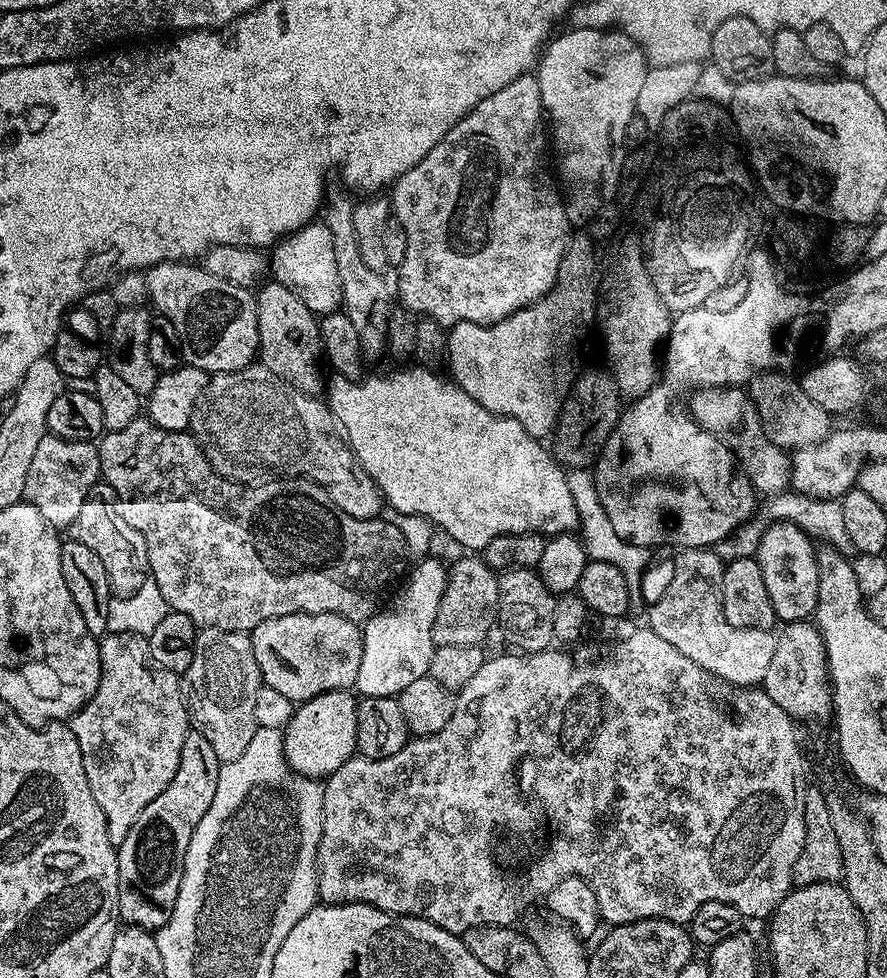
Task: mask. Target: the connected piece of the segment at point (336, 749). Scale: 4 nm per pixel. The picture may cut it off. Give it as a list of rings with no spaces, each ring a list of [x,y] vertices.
[[[351,691],[323,692],[303,701],[293,711],[290,722],[283,728],[286,762],[298,774],[327,778],[353,756],[357,755],[358,700]]]

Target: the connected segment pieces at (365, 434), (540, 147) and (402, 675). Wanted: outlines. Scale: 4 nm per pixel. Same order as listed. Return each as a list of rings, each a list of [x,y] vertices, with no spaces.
[[[416,366],[420,368],[400,368],[397,372],[388,372],[385,376],[365,375],[360,379],[349,379],[343,375],[333,375],[333,380],[326,384],[328,396],[326,396],[327,408],[336,417],[336,423],[342,429],[346,437],[346,443],[352,449],[352,455],[356,457],[357,464],[363,468],[366,475],[371,478],[379,488],[385,505],[388,504],[399,515],[418,515],[429,523],[440,528],[452,540],[457,540],[464,547],[464,550],[482,550],[494,538],[499,536],[517,536],[527,532],[539,532],[545,538],[559,536],[561,534],[572,534],[580,527],[580,512],[574,506],[566,472],[558,463],[555,455],[547,447],[544,448],[539,439],[531,436],[525,428],[514,418],[496,416],[486,406],[474,402],[474,398],[467,396],[454,382],[446,381],[440,377],[439,371],[427,366]]]
[[[529,74],[529,75],[526,75],[526,76],[519,76],[519,77],[518,77],[518,78],[514,78],[514,80],[513,80],[513,81],[512,81],[512,82],[510,82],[510,83],[509,83],[509,84],[507,84],[507,85],[506,85],[506,86],[502,86],[502,90],[494,90],[494,94],[490,94],[490,98],[482,98],[482,102],[478,102],[478,106],[474,106],[474,107],[473,107],[473,108],[472,108],[472,109],[471,109],[471,110],[470,110],[470,114],[466,114],[466,118],[462,118],[462,122],[458,122],[458,126],[454,126],[454,127],[453,127],[453,128],[451,128],[451,129],[450,129],[450,130],[449,130],[449,132],[447,132],[447,134],[446,134],[446,135],[445,135],[445,136],[443,136],[443,137],[442,137],[442,139],[440,139],[440,141],[439,141],[439,142],[438,142],[438,146],[434,146],[434,150],[430,150],[430,154],[426,154],[426,158],[422,158],[422,162],[418,162],[418,166],[414,166],[414,170],[406,170],[406,174],[402,174],[402,175],[401,175],[401,176],[400,176],[400,177],[398,177],[398,179],[397,179],[397,180],[396,180],[396,183],[395,183],[395,184],[393,184],[393,185],[391,185],[391,188],[390,188],[390,203],[391,203],[391,205],[392,205],[392,214],[393,214],[393,217],[394,217],[394,218],[395,218],[395,220],[397,220],[397,221],[398,221],[398,222],[402,222],[402,230],[406,230],[406,258],[405,258],[405,259],[404,259],[404,260],[403,260],[403,262],[402,262],[402,263],[401,263],[401,264],[400,264],[400,265],[399,265],[399,266],[398,266],[398,272],[400,272],[400,300],[399,300],[399,303],[400,303],[400,304],[401,304],[401,305],[403,305],[403,307],[405,307],[405,308],[407,308],[407,309],[408,309],[408,311],[409,311],[409,312],[411,312],[411,313],[413,313],[413,314],[415,314],[415,315],[416,315],[416,316],[417,316],[417,317],[420,317],[420,318],[427,318],[427,319],[430,319],[430,320],[436,320],[436,321],[438,321],[438,322],[439,322],[439,323],[440,323],[440,324],[442,324],[442,325],[445,325],[445,326],[451,326],[451,325],[453,325],[453,324],[457,324],[457,323],[458,323],[458,322],[462,322],[462,321],[463,321],[463,320],[465,320],[465,321],[466,321],[466,322],[474,322],[474,323],[475,323],[475,324],[497,324],[497,322],[498,322],[498,321],[499,321],[499,320],[501,320],[501,319],[502,319],[502,318],[506,318],[506,317],[507,317],[507,316],[509,316],[509,315],[510,315],[510,314],[514,314],[514,313],[515,313],[515,312],[517,312],[517,311],[518,311],[518,310],[522,310],[522,309],[523,309],[523,308],[525,308],[525,307],[526,307],[526,306],[530,306],[530,305],[531,305],[531,304],[532,304],[532,303],[533,303],[533,302],[535,302],[535,301],[536,301],[536,300],[540,300],[540,299],[541,299],[541,298],[543,298],[543,296],[544,296],[544,295],[546,295],[546,294],[547,294],[547,293],[548,293],[548,291],[549,291],[549,290],[551,290],[551,289],[552,289],[552,287],[553,287],[553,286],[554,286],[554,282],[555,282],[555,281],[556,281],[556,279],[557,279],[557,278],[558,278],[558,266],[559,266],[559,265],[560,265],[560,263],[561,263],[561,262],[562,262],[562,258],[563,258],[563,257],[564,257],[564,251],[566,251],[566,250],[567,250],[567,248],[568,248],[568,246],[569,246],[569,243],[570,243],[570,235],[569,235],[569,236],[568,236],[568,227],[570,227],[570,221],[569,221],[569,218],[568,218],[568,210],[567,210],[567,207],[566,207],[566,204],[565,204],[565,201],[564,201],[564,200],[563,200],[563,199],[562,199],[562,192],[561,192],[561,189],[560,189],[560,188],[559,188],[559,187],[558,187],[558,184],[557,184],[557,181],[556,181],[556,180],[555,180],[555,179],[554,179],[554,176],[553,176],[553,180],[554,180],[554,181],[552,181],[552,176],[551,176],[551,174],[550,174],[550,173],[548,173],[548,168],[547,168],[547,166],[546,166],[546,165],[544,165],[544,160],[543,160],[543,156],[544,156],[544,147],[546,147],[546,146],[547,146],[547,147],[549,147],[549,144],[550,144],[550,140],[549,140],[549,137],[548,137],[548,136],[547,136],[547,135],[546,135],[546,113],[545,113],[545,111],[544,111],[544,103],[543,103],[543,102],[542,102],[542,94],[541,94],[541,93],[540,93],[540,87],[539,87],[539,86],[538,86],[538,82],[537,82],[537,81],[536,81],[536,77],[535,77],[535,75],[532,75],[532,74]]]
[[[421,559],[415,565],[417,568],[413,572],[411,569],[403,583],[395,589],[396,597],[392,601],[389,599],[363,625],[362,663],[358,666],[358,678],[354,685],[361,697],[399,697],[400,692],[410,686],[410,682],[418,682],[418,678],[428,675],[434,651],[434,618],[438,618],[438,606],[448,581],[446,564],[430,559]]]

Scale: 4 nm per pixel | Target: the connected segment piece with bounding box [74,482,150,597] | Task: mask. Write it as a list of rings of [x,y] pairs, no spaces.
[[[97,482],[90,494],[82,502],[82,510],[78,510],[78,518],[74,525],[75,539],[81,540],[102,561],[106,569],[106,578],[112,587],[113,597],[129,596],[142,586],[142,582],[150,580],[148,559],[146,558],[146,542],[142,542],[142,534],[126,522],[120,513],[116,491],[108,484]]]

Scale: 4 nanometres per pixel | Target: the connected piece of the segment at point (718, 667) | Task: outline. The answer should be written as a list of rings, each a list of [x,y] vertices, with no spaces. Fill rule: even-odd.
[[[685,548],[679,553],[676,565],[672,568],[672,577],[664,588],[664,593],[648,608],[647,627],[652,629],[658,638],[666,638],[670,646],[674,646],[690,662],[694,662],[709,677],[717,676],[728,684],[737,684],[740,688],[748,688],[751,684],[763,685],[766,670],[770,670],[770,662],[774,658],[777,633],[772,630],[746,630],[735,628],[726,622],[726,614],[722,610],[722,574],[725,561],[712,548]]]

